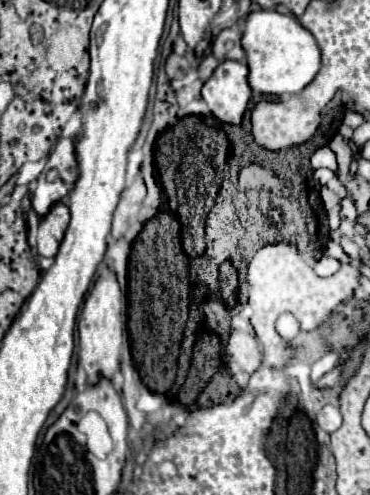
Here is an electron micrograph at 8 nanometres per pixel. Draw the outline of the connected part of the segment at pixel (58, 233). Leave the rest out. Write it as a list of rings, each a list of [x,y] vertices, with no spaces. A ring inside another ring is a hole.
[[[56,202],[48,210],[46,216],[42,216],[38,226],[38,254],[40,256],[56,256],[60,248],[60,240],[64,238],[64,232],[70,222],[70,212],[66,202]]]

